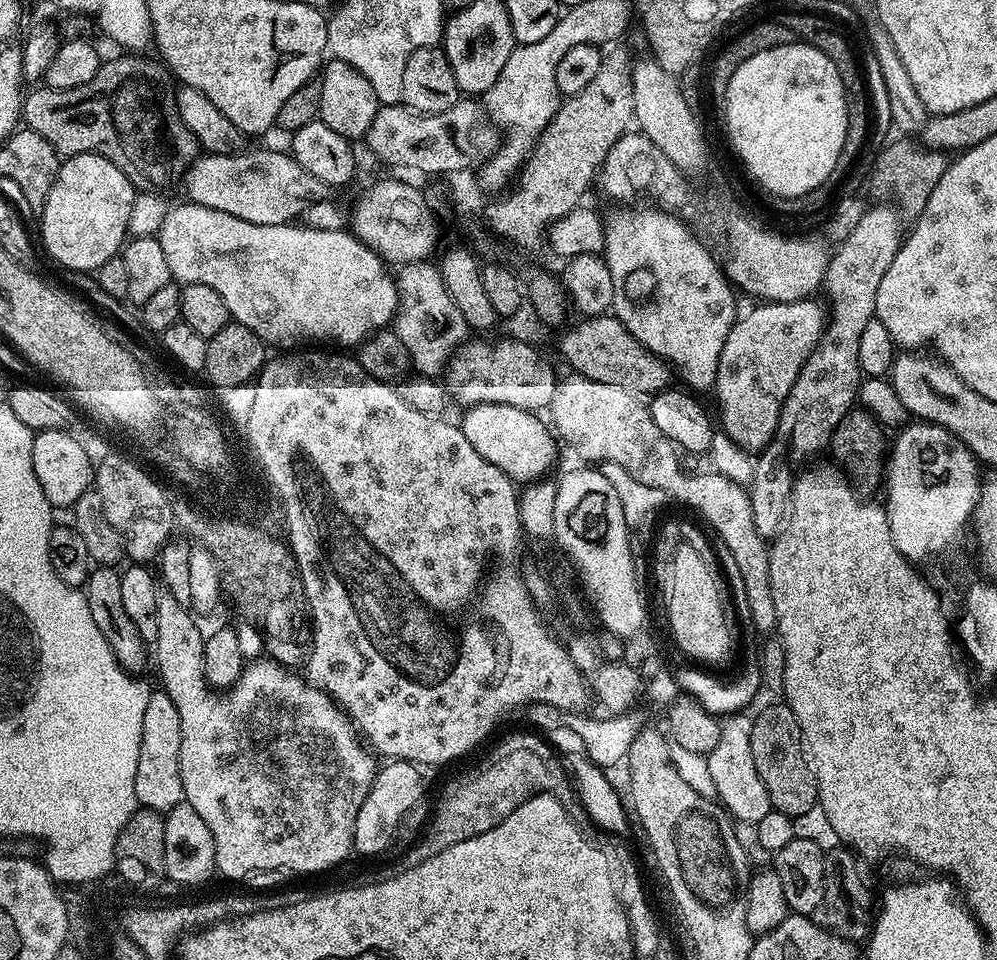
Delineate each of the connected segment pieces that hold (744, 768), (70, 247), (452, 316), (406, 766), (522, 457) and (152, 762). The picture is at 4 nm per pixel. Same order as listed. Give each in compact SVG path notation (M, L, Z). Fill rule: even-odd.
M733 714L720 725L718 744L714 750L710 750L706 756L709 762L711 779L714 781L715 799L719 801L725 812L732 817L733 821L758 823L766 818L768 812L773 811L770 802L770 794L766 794L766 786L762 786L762 778L758 778L758 770L754 770L754 754L750 754L750 730L752 729L753 717L748 714Z
M95 154L69 156L61 163L54 186L46 198L46 206L39 213L40 236L44 239L44 248L67 271L95 273L102 262L117 255L123 249L128 236L128 219L132 203L138 195L132 183L106 158Z
M416 261L403 265L399 272L396 276L397 304L392 330L407 350L409 365L419 375L435 377L441 373L452 352L465 341L470 330L468 323L446 290L437 265Z
M392 760L379 769L372 780L370 790L362 802L362 810L358 810L358 818L354 822L353 849L364 856L376 856L384 852L392 844L404 815L415 806L424 792L424 780L420 777L421 769L411 760Z
M473 404L462 419L462 427L470 446L513 482L536 482L547 477L556 460L558 440L549 425L539 420L536 412L505 404Z
M163 690L149 691L146 714L142 714L142 742L138 750L138 774L134 774L134 794L141 808L149 808L161 814L184 800L180 751L182 750L182 722L178 710L170 702L170 694Z

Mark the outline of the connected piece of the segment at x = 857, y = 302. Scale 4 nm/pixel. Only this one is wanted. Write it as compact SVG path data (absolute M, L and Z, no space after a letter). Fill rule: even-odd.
M869 207L858 226L850 230L850 238L842 241L836 253L831 253L822 285L822 292L828 295L828 306L826 304L826 323L820 340L810 358L806 358L794 386L790 386L790 394L786 394L776 433L755 457L752 482L747 489L754 526L765 538L775 537L788 513L794 483L792 467L819 448L829 447L833 430L860 395L858 341L862 339L866 322L876 315L878 285L886 270L890 270L890 262L894 262L902 243L897 213L888 208Z

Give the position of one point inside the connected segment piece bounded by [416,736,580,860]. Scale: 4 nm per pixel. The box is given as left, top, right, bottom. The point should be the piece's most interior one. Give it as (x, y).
(515, 769)

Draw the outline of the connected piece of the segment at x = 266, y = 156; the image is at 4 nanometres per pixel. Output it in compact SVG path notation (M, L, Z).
M287 151L240 152L237 156L225 154L201 155L186 173L187 199L210 210L222 210L242 218L242 222L254 222L262 226L286 224L303 217L304 211L315 204L325 203L326 185L318 182L298 166Z

